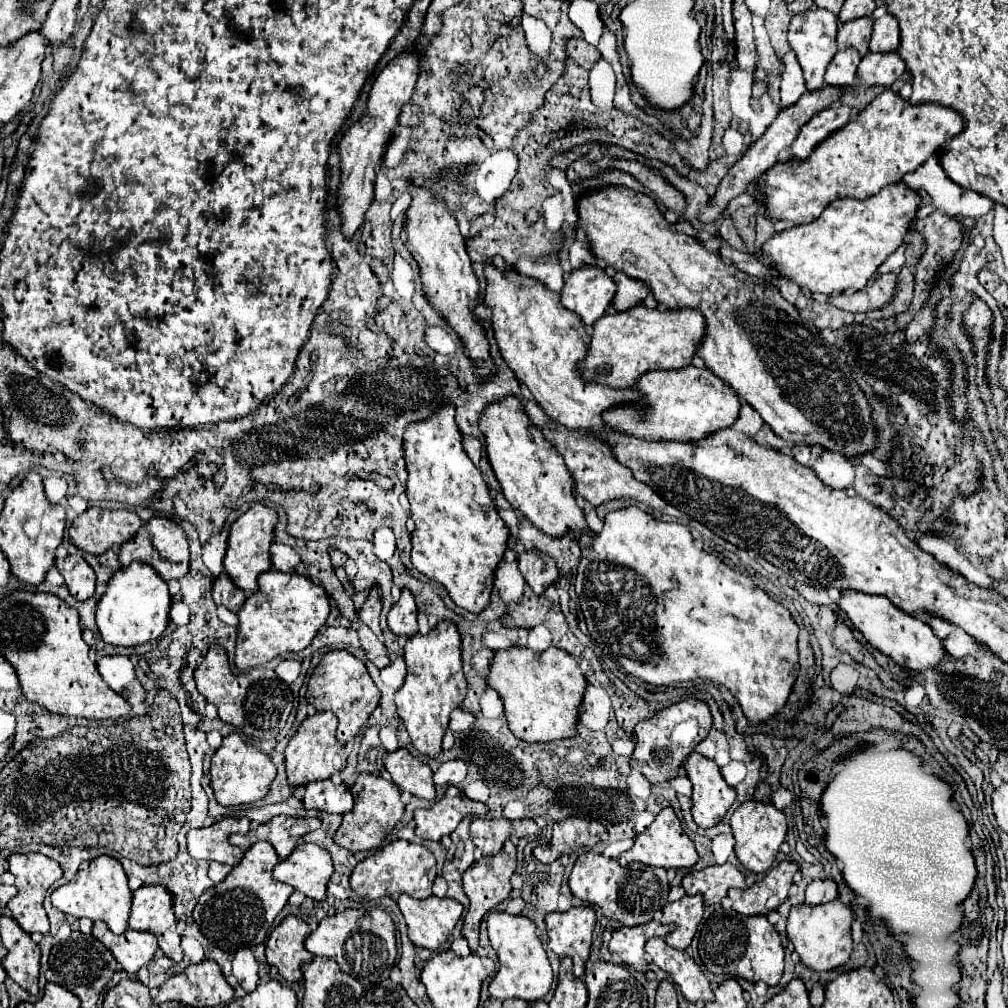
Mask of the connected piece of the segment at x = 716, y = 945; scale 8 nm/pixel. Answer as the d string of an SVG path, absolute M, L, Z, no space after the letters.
M715 909L701 927L699 935L699 957L709 973L743 977L751 983L763 981L775 987L783 975L783 945L775 927L767 917L745 917L733 909Z

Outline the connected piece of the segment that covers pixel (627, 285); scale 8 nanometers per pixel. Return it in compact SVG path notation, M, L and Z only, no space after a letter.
M625 273L615 275L615 285L617 285L617 295L615 295L613 307L617 311L627 311L627 309L643 303L643 299L651 293L647 283L633 279L633 277L627 277Z

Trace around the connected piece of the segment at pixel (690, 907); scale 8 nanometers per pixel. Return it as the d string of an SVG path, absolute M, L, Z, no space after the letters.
M685 895L679 901L667 903L663 909L661 923L675 923L677 927L665 937L665 943L675 949L687 949L691 945L693 935L697 933L697 925L703 917L703 899L701 895L689 897Z

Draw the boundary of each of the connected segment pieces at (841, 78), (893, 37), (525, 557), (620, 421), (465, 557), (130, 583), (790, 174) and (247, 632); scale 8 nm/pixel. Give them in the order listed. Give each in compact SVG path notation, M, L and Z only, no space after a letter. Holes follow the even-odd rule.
M855 49L839 51L825 71L825 85L839 87L839 89L853 87L855 85L855 71L857 71L859 61L861 61L861 57Z
M885 13L873 23L873 35L869 41L871 53L889 53L899 47L899 23L893 15Z
M521 551L517 561L519 561L519 571L523 573L527 585L537 595L541 595L559 577L555 559L549 557L547 553L541 553L541 551Z
M687 365L675 371L649 371L637 381L637 389L645 395L645 407L623 405L605 411L605 425L641 439L675 439L693 441L713 435L713 431L727 429L739 417L739 395L723 379L707 367L699 369ZM651 401L651 403L649 403Z
M445 403L431 415L431 419L409 423L405 427L403 451L409 471L407 499L411 503L411 519L415 521L415 529L411 533L411 563L425 577L441 583L459 607L471 613L479 613L489 605L489 595L493 589L493 571L507 547L509 529L497 515L495 503L489 495L487 483L481 477L481 471L471 463L471 459L463 451L461 433L453 417L455 409L451 407L451 403Z
M133 561L129 567L121 567L115 571L107 583L107 591L97 601L95 621L99 627L99 635L109 645L133 647L147 641L153 641L163 635L169 623L169 607L171 595L167 591L167 583L153 571L153 567Z
M891 89L883 91L853 121L849 121L845 127L841 127L841 131L833 133L829 139L825 139L825 143L819 143L809 159L805 159L805 161L791 159L785 163L777 163L773 169L769 169L765 173L765 185L759 185L759 191L767 197L765 213L773 219L793 221L795 225L815 221L829 203L833 203L841 197L865 199L865 197L881 191L885 185L899 183L903 179L903 175L913 173L921 163L925 163L931 155L935 155L945 141L959 135L963 131L963 127L965 127L963 117L951 107L943 107L943 105L935 105L935 103L913 105L913 103L901 99Z
M271 569L259 575L259 589L245 599L245 593L223 571L221 575L215 577L211 593L215 605L225 605L233 613L241 609L237 613L239 625L235 649L235 667L239 671L265 665L275 657L281 657L285 653L297 653L309 647L329 615L329 597L325 589L297 573L281 573Z

